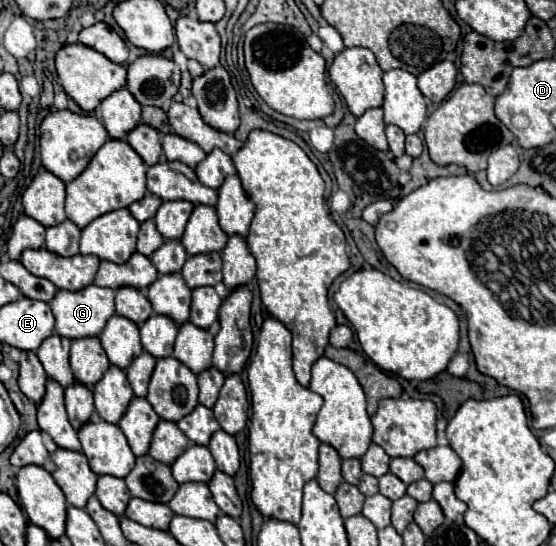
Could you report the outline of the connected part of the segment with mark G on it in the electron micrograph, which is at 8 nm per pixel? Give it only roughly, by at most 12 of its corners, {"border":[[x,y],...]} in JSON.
{"border":[[56,290],[56,334],[98,336],[114,314],[114,290]]}

